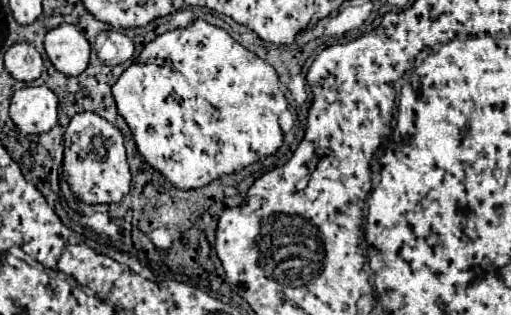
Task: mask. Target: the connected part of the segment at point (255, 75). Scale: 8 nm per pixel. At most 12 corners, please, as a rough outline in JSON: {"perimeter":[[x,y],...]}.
{"perimeter":[[194,20],[112,86],[144,160],[200,188],[274,154],[270,64]]}

